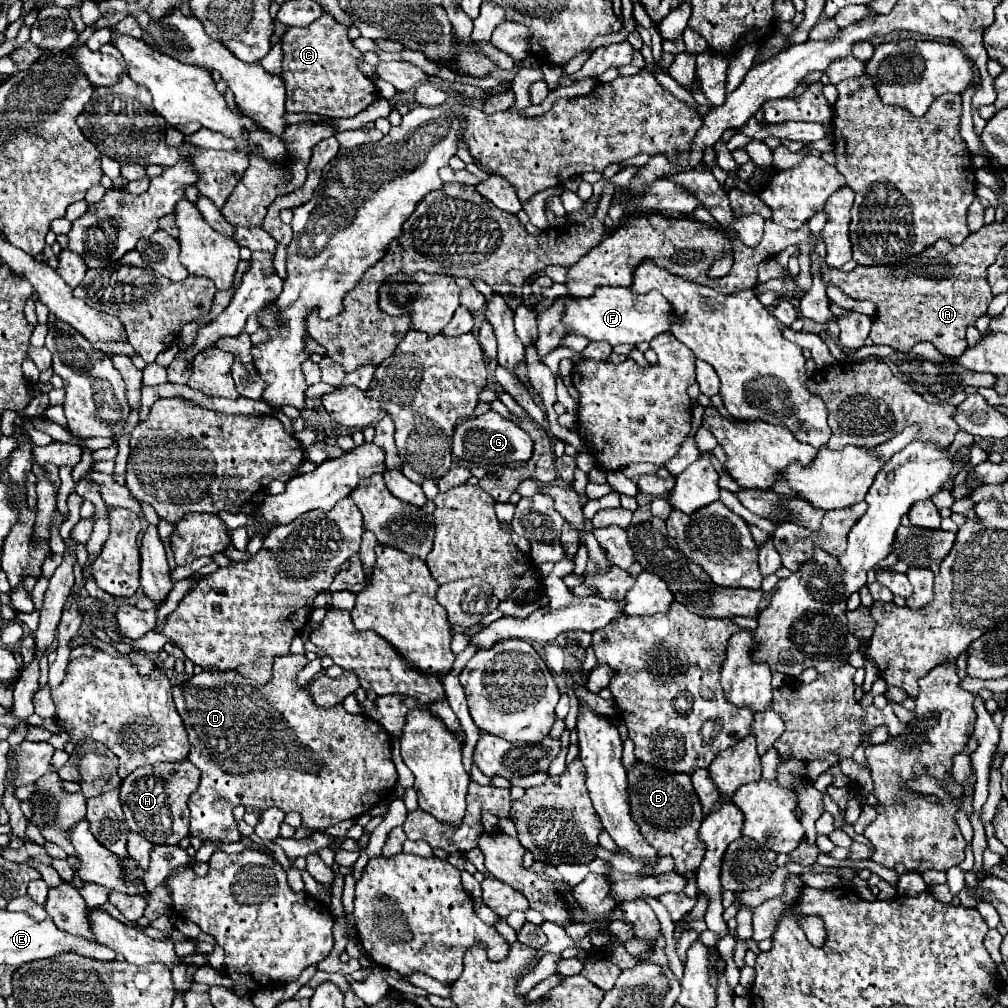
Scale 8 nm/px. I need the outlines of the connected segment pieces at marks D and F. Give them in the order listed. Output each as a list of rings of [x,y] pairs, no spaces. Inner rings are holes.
[[[300,654],[276,658],[272,682],[266,686],[238,678],[238,674],[200,672],[172,688],[176,710],[190,740],[188,760],[202,774],[198,790],[188,800],[190,836],[198,836],[202,842],[238,842],[240,832],[232,812],[240,804],[250,810],[280,808],[298,812],[302,826],[324,832],[332,824],[362,816],[394,792],[398,774],[392,762],[390,734],[366,714],[348,714],[342,704],[334,706],[334,710],[318,710],[308,698],[308,686],[304,690],[296,686],[298,670],[308,663],[307,657]]]
[[[598,288],[594,298],[566,298],[566,316],[562,318],[564,326],[580,336],[586,336],[594,342],[610,342],[636,346],[640,342],[650,342],[658,334],[668,334],[674,324],[678,324],[678,316],[674,314],[670,302],[658,292],[638,294],[630,288]]]

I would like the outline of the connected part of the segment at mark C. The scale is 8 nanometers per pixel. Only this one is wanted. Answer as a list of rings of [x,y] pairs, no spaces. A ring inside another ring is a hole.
[[[324,14],[318,22],[312,22],[306,28],[288,28],[282,38],[282,50],[282,80],[286,84],[288,112],[352,118],[378,98],[378,88],[358,68],[364,54],[348,38],[348,26],[338,24],[332,16]]]

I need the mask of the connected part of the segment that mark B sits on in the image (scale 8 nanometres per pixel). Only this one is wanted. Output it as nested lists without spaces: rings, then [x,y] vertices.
[[[642,762],[628,772],[630,806],[634,820],[638,822],[642,836],[658,850],[660,856],[674,856],[676,872],[698,870],[704,858],[704,846],[698,840],[698,828],[702,824],[702,804],[694,794],[688,774],[666,774]]]

